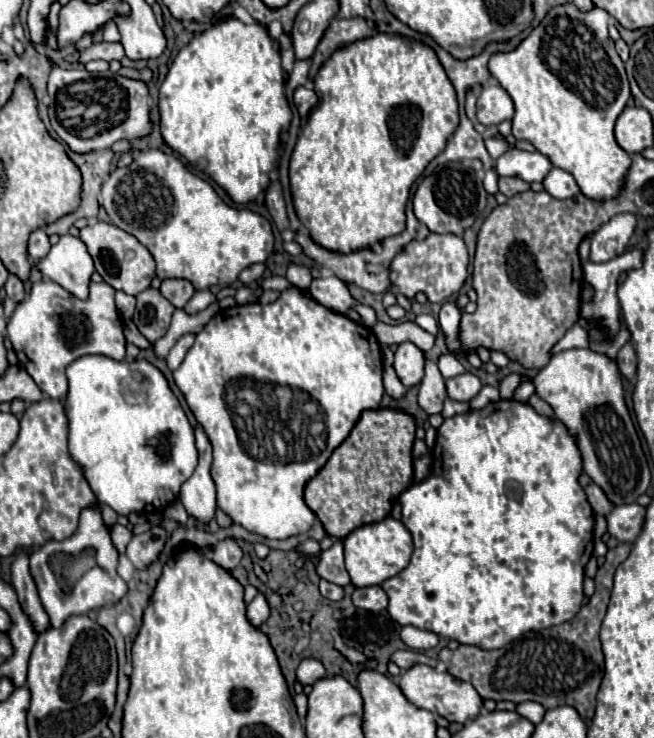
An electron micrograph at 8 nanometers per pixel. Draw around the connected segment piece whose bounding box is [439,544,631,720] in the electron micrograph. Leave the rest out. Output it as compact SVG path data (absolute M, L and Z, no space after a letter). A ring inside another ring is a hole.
M619 544L617 548L607 552L607 560L595 576L595 594L573 620L545 630L527 632L521 638L513 640L511 646L507 644L497 650L483 650L471 644L461 644L457 650L443 648L439 652L439 660L445 662L447 672L451 676L471 682L483 700L511 700L515 704L533 700L539 702L543 708L557 708L569 704L581 714L581 718L591 720L597 706L595 696L605 674L599 628L607 612L613 588L613 574L617 566L629 556L629 552L629 544Z

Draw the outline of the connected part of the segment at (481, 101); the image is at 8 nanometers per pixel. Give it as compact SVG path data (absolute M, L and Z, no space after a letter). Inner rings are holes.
M499 84L483 86L477 98L477 120L485 126L501 124L513 118L513 100Z

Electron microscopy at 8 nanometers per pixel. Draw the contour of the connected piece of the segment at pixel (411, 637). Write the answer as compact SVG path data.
M405 626L401 630L401 640L413 650L429 650L429 648L437 646L439 636L435 632L429 632L429 630L421 630L421 628L415 628L415 626Z

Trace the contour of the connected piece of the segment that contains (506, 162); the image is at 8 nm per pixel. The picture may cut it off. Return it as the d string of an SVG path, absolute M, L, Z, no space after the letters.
M511 148L495 160L495 170L499 176L517 176L525 182L543 182L551 168L549 158L541 152L525 152L519 148Z

